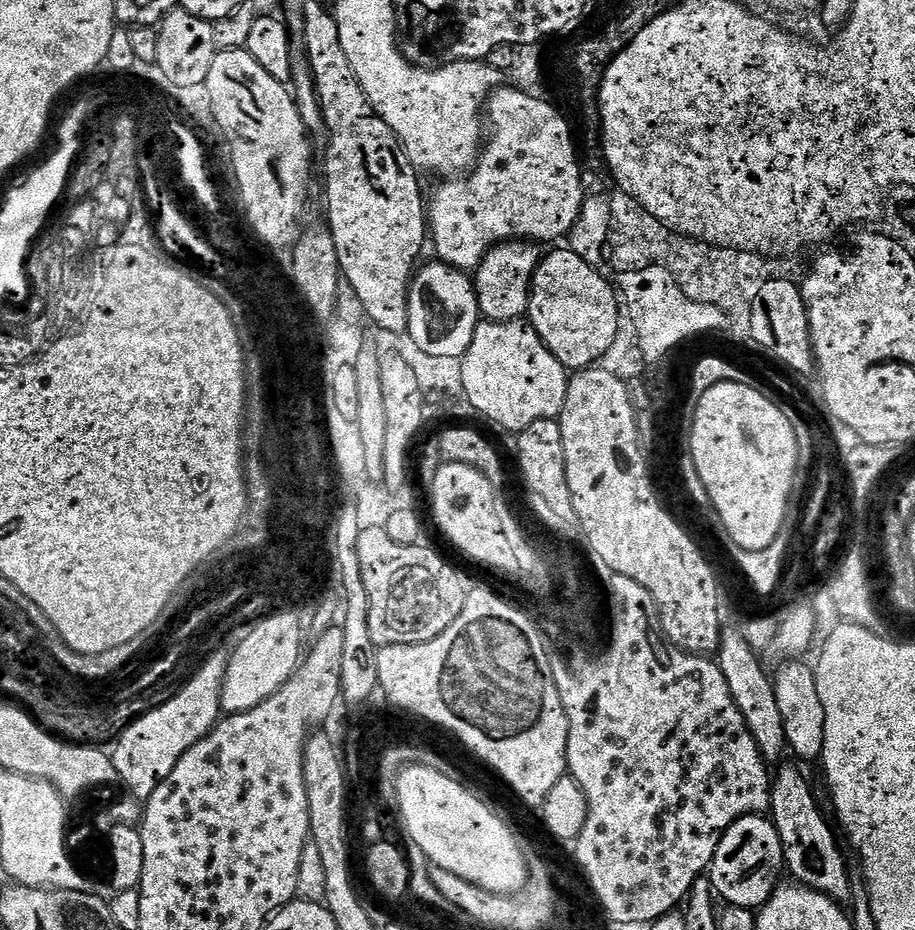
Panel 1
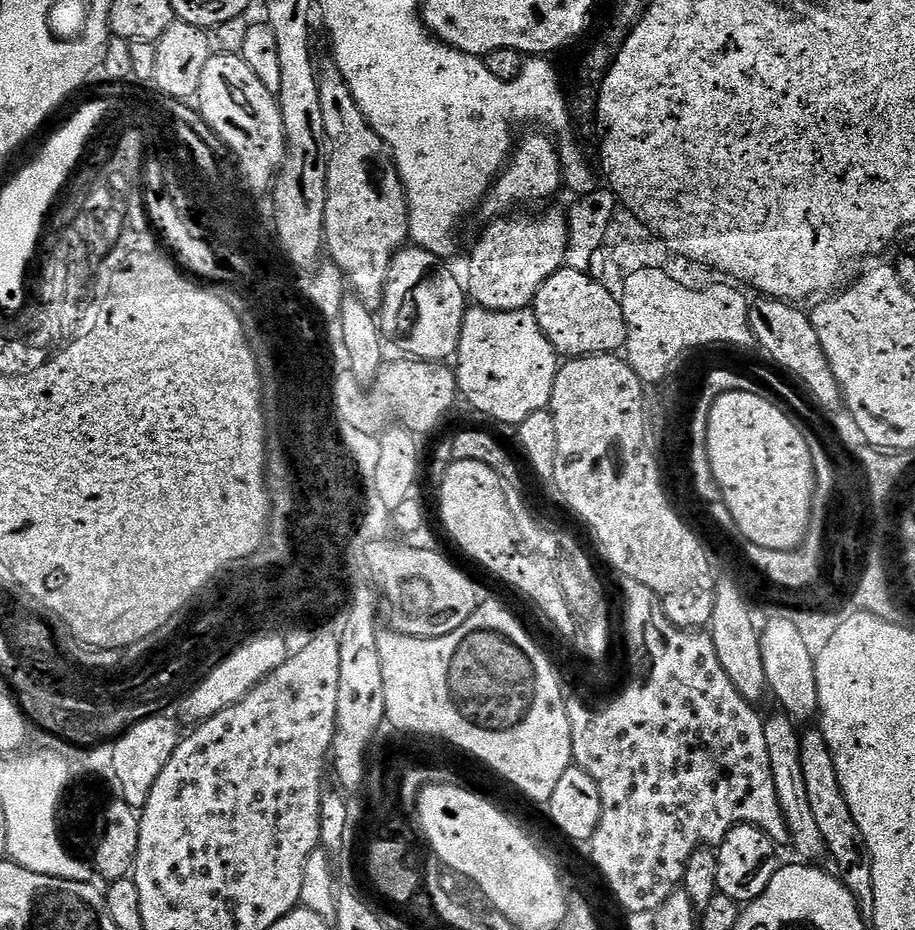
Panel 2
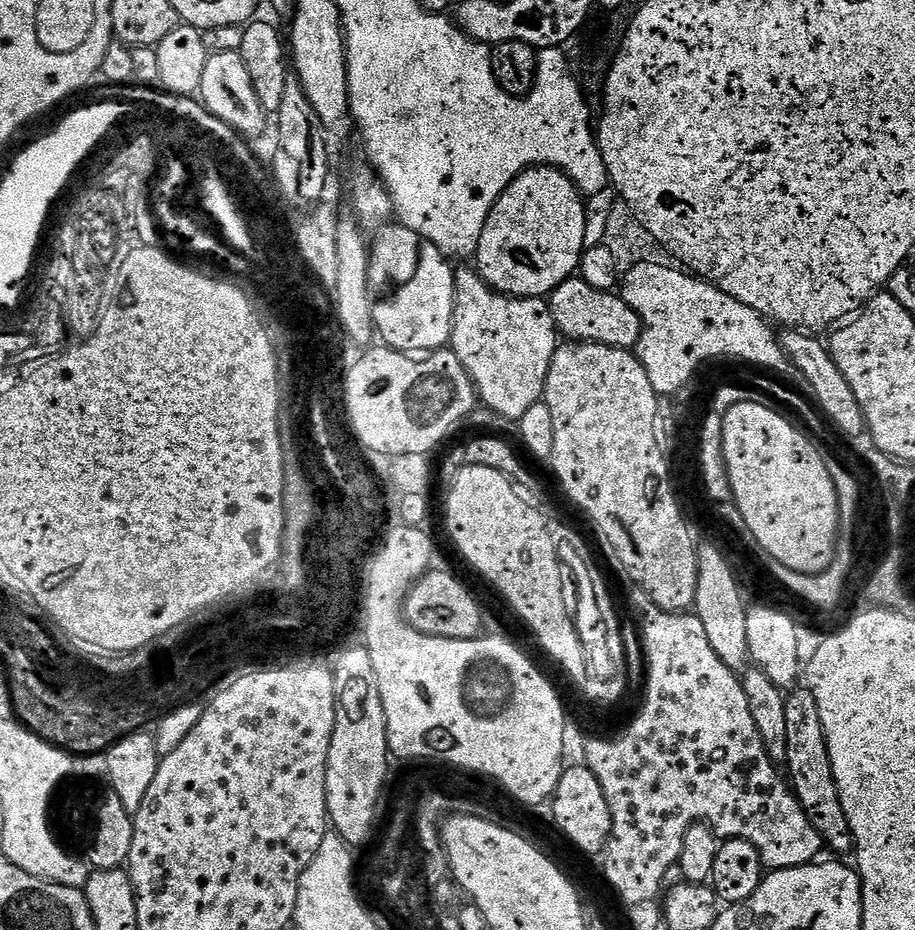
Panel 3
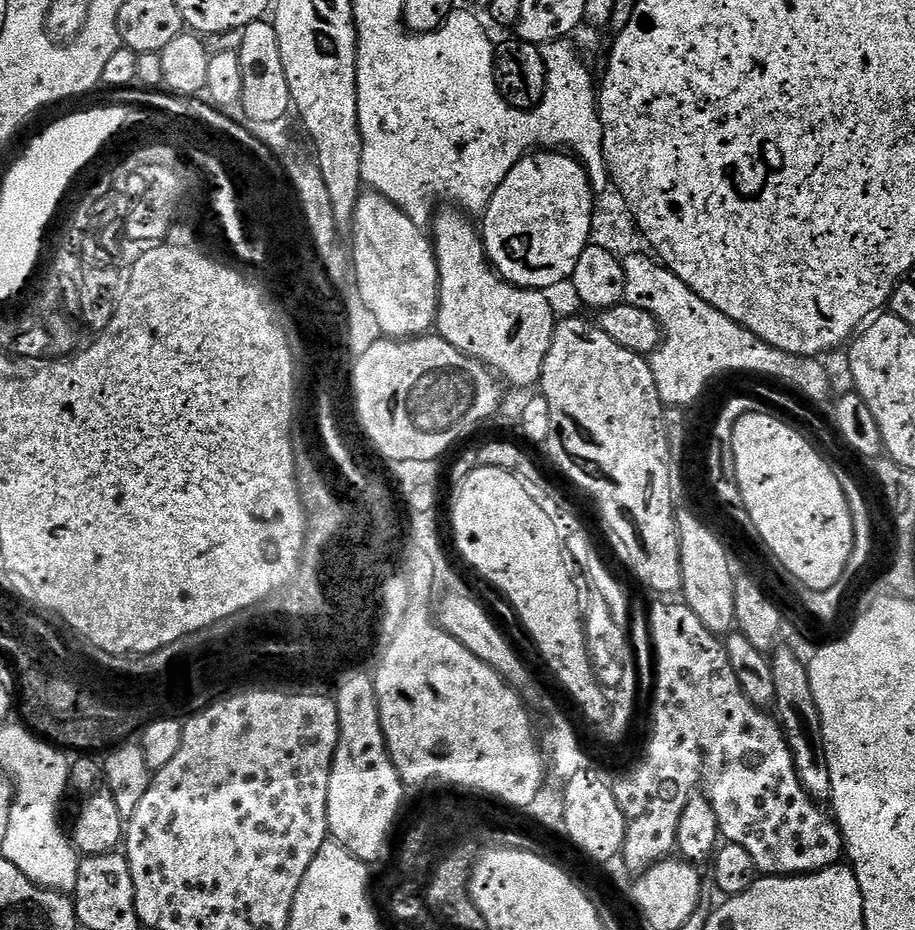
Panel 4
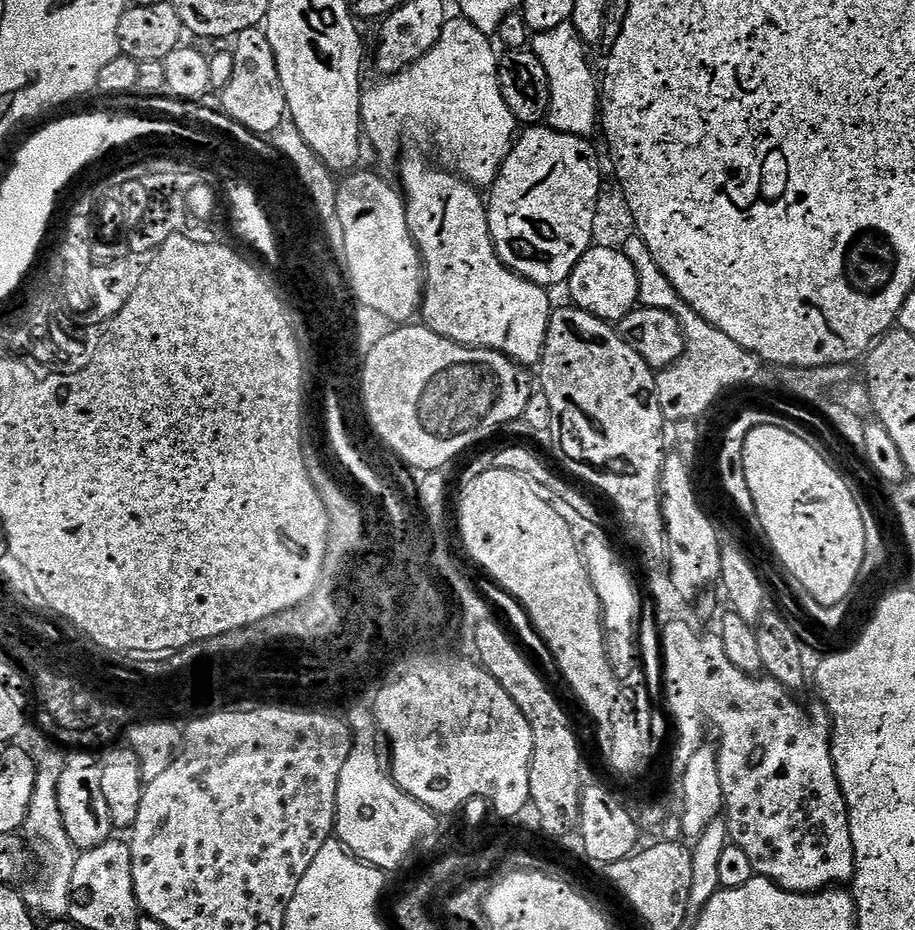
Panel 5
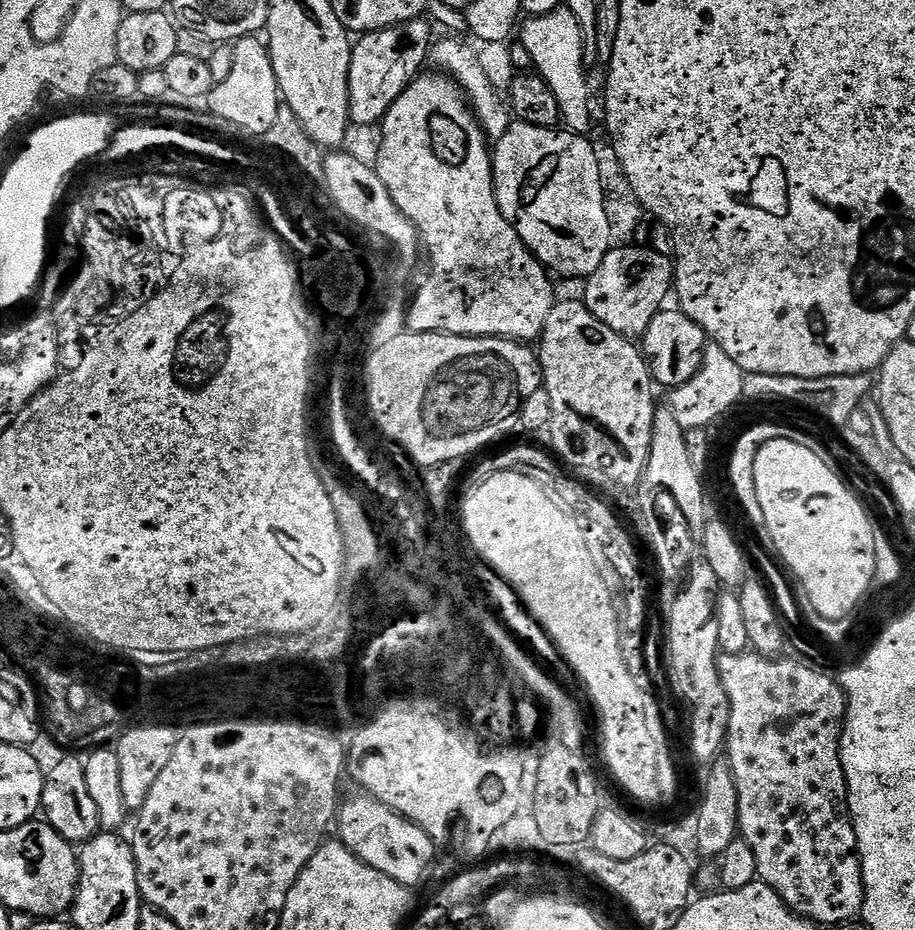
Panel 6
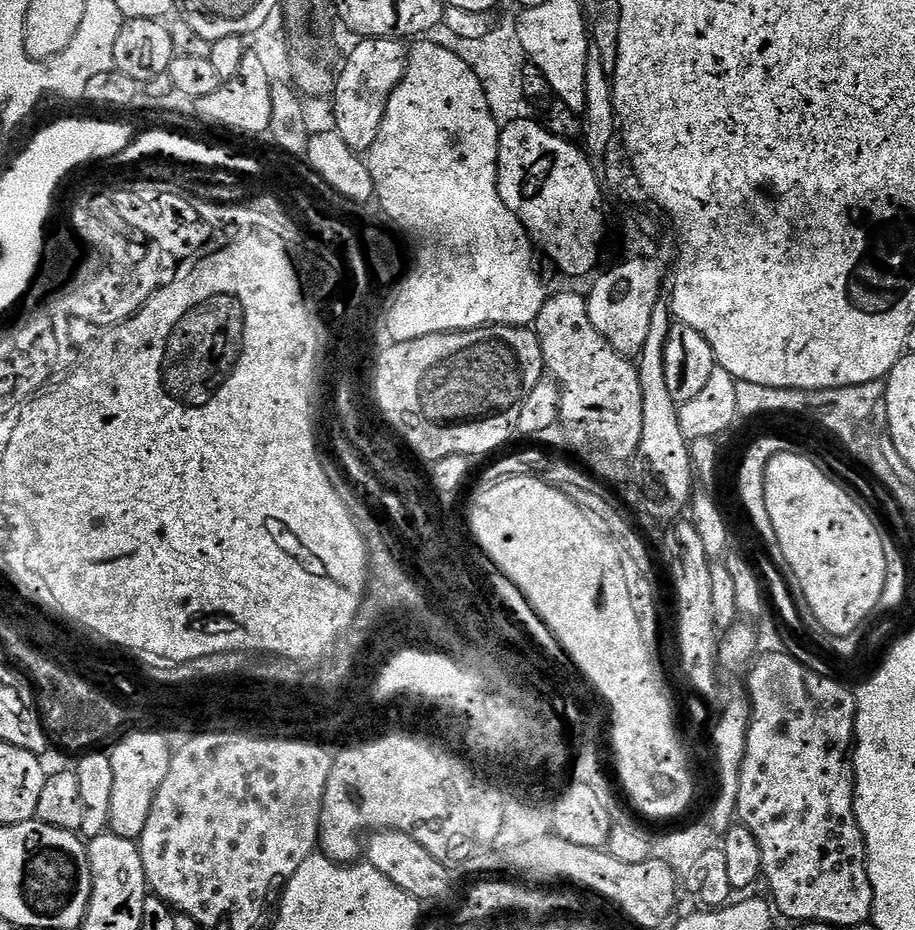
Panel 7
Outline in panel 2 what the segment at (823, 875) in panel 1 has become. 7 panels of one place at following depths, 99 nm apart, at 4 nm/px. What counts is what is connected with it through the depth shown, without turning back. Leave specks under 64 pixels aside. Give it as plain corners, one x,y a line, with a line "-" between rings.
773,711
772,717
764,720
766,734
766,754
770,774
774,778
774,790
778,794
778,806
784,815
784,824
788,828
787,839
792,840
792,848
799,859
804,862
816,862
819,856
825,855
822,834
818,834
818,826
814,826
814,818
810,814
810,806
806,802
806,786
802,782
802,766
800,765
800,737
796,732
797,725
792,717
783,712

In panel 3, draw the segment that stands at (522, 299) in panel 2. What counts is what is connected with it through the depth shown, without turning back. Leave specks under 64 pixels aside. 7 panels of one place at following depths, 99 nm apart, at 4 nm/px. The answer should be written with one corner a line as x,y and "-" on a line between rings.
547,166
527,168
517,180
510,182
508,189
500,195
500,200
490,210
490,214
486,218
486,226
482,226
482,238
478,242
478,250
474,257
474,263
480,267
480,272
478,272
479,279
483,280
489,288
494,288
506,296
515,296
517,298
523,298
525,296
535,296
537,298
547,297
559,284
573,279
577,275
580,258
583,256
585,250
583,240
586,235
585,201
585,197
576,189
575,182
564,172
559,172
556,168
549,168

